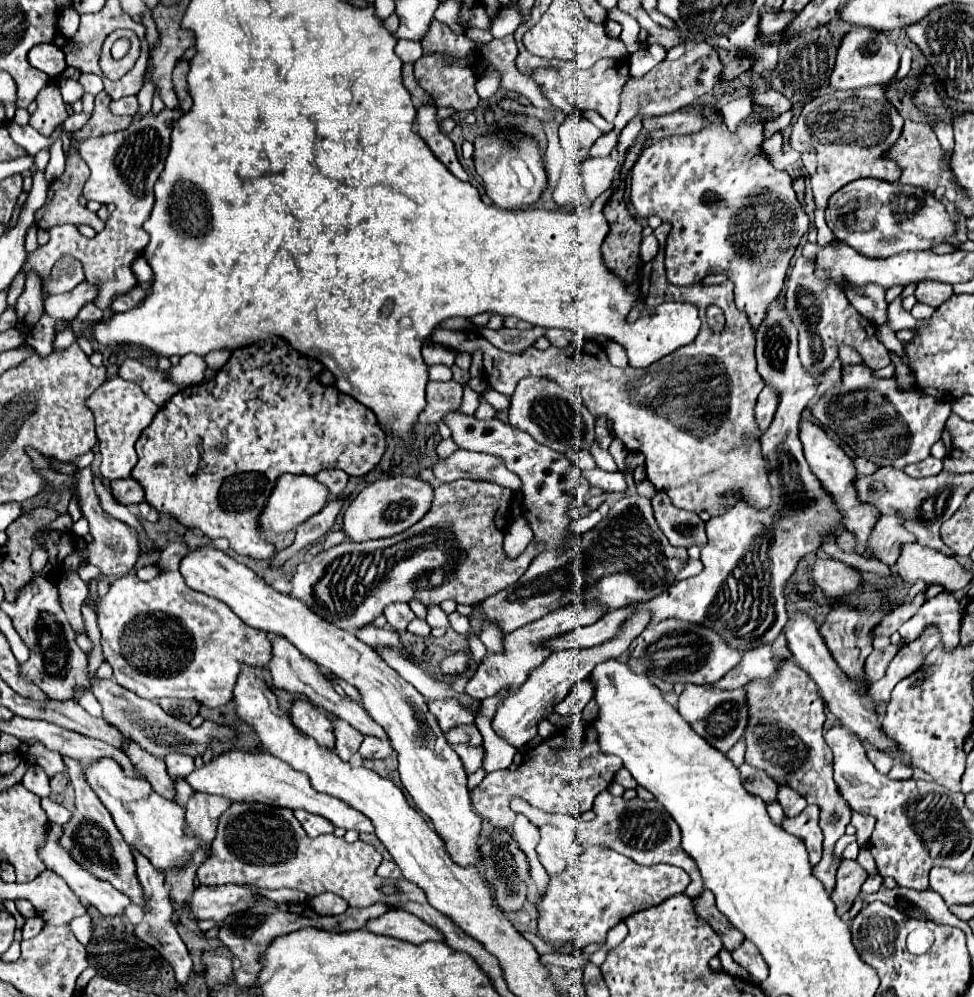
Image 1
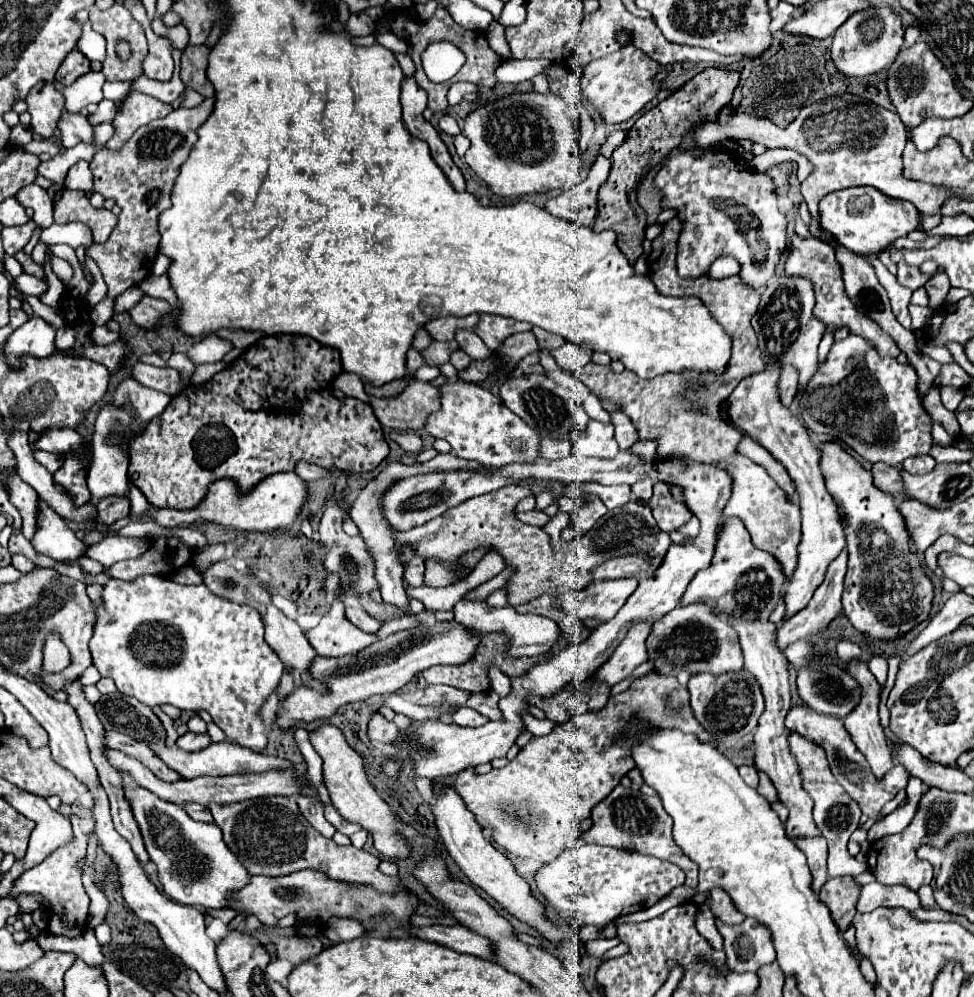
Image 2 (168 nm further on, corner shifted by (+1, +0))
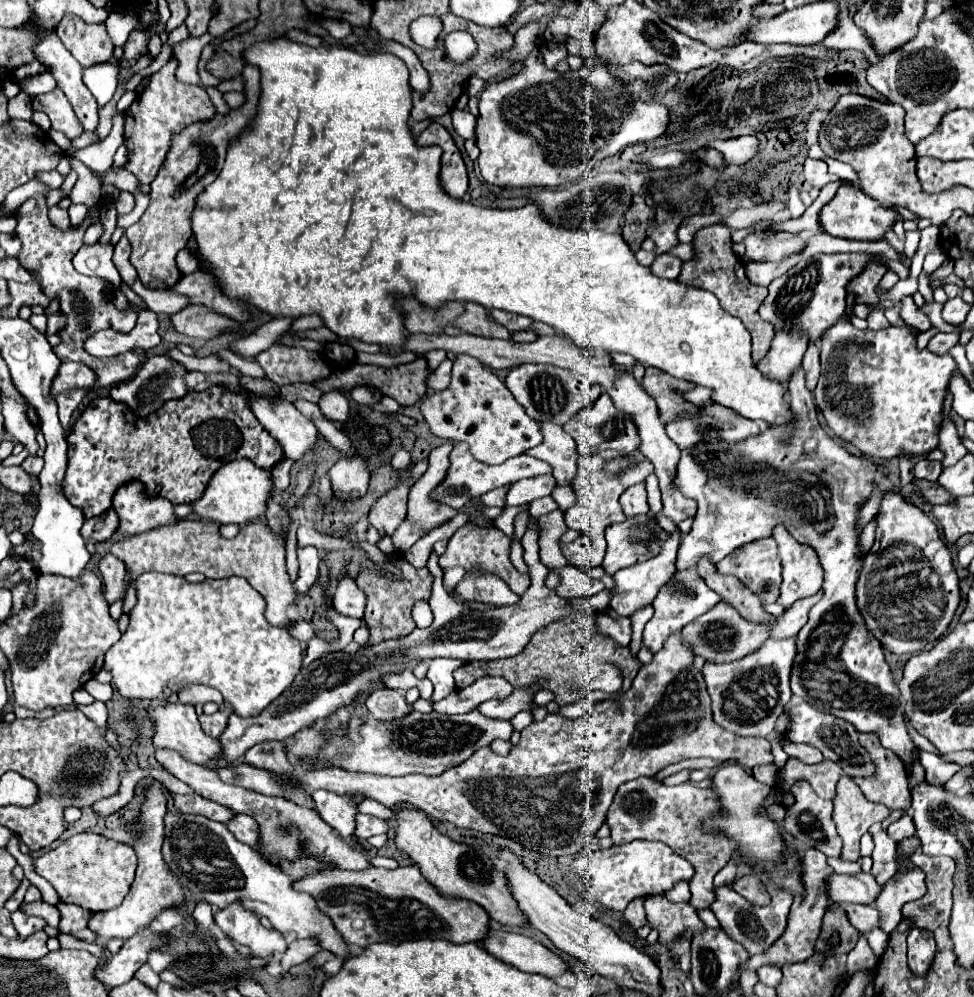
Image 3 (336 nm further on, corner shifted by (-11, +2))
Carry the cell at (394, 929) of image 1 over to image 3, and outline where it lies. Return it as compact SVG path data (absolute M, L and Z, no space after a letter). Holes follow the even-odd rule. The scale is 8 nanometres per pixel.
M492 930L482 946L492 952L492 956L500 958L502 962L522 970L534 972L548 978L558 978L568 972L568 964L554 952L550 952L540 942L534 942L528 936L504 930Z

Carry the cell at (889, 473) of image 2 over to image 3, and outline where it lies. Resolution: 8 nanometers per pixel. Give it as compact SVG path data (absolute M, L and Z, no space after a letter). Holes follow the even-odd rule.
M914 480L916 484L916 490L930 502L930 504L950 504L954 502L954 498L938 484L938 482L920 482L920 480Z

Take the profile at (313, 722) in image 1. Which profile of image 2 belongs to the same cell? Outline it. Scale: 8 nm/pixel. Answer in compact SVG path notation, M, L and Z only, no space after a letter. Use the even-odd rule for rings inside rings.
M322 724L320 728L310 732L310 742L312 742L314 750L320 754L320 758L324 760L324 784L326 784L330 800L332 800L334 808L340 812L340 816L364 826L372 834L374 846L380 854L384 854L388 858L408 856L408 846L404 844L404 838L400 836L400 830L404 826L398 824L398 820L390 814L388 804L370 786L370 782L366 778L362 756L358 756L356 750L352 750L346 744L342 732L332 724Z

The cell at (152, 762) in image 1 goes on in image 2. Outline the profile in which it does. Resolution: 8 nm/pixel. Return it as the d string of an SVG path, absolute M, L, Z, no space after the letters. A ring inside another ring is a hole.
M184 802L182 808L184 808L184 812L186 812L190 818L194 818L194 820L212 822L212 814L210 814L210 810L204 810L204 808L202 808L200 804L196 804L196 802Z

